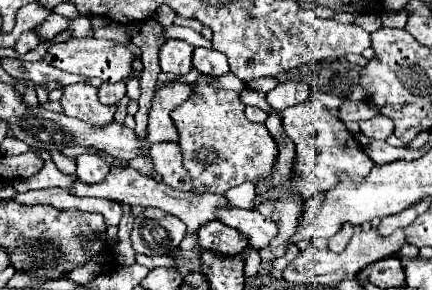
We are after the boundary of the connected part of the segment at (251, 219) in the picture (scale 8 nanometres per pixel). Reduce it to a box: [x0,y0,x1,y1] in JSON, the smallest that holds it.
[218,209,278,249]

